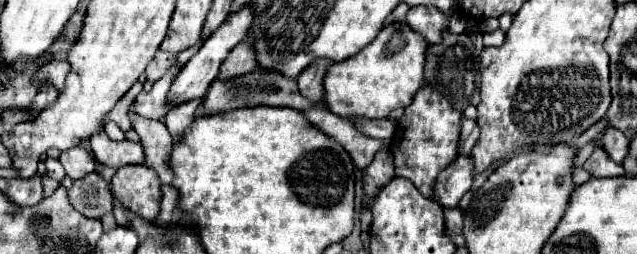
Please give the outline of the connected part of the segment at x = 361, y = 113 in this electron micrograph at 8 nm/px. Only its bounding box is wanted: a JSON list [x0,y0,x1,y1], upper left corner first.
[324,23,424,119]

